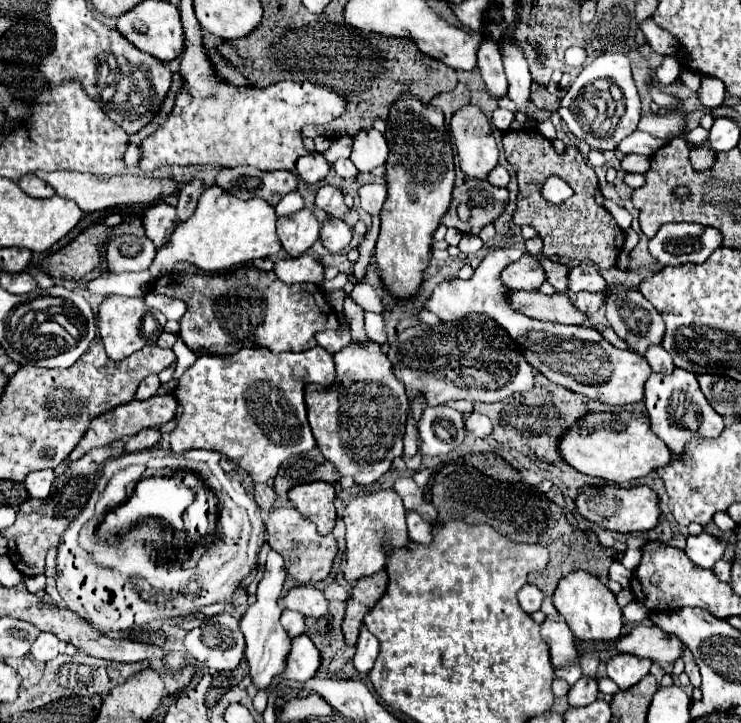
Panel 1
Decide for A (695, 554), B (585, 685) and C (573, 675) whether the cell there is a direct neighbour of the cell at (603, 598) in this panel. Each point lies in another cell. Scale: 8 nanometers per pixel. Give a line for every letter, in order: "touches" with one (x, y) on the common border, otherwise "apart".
A: apart
B: apart
C: apart

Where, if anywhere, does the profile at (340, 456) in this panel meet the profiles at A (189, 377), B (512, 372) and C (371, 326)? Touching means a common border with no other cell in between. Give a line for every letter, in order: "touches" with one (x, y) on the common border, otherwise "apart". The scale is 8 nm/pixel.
A: touches (304, 398)
B: touches (397, 378)
C: touches (375, 341)

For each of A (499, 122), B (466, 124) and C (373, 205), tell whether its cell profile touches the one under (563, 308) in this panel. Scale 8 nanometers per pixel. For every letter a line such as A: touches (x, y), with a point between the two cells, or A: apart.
A: apart
B: apart
C: apart

